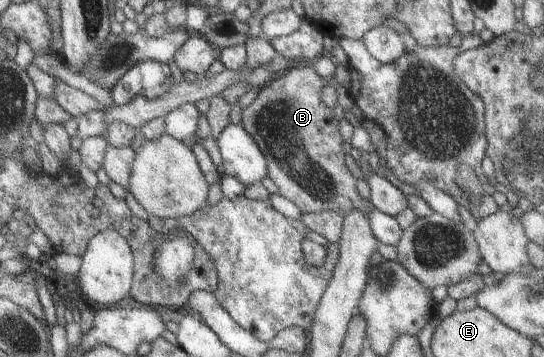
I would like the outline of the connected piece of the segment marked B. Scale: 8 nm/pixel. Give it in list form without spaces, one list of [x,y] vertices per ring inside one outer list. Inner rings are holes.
[[[292,65],[259,87],[256,98],[241,109],[239,124],[263,153],[266,176],[276,186],[276,194],[294,202],[302,213],[331,211],[343,216],[356,210],[368,219],[372,205],[360,197],[344,164],[339,121],[320,99],[320,90],[330,83],[312,67]]]

